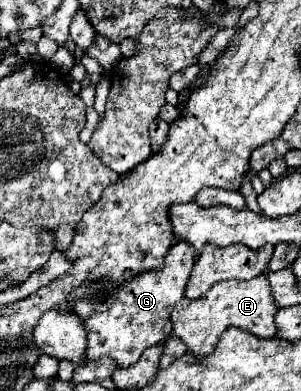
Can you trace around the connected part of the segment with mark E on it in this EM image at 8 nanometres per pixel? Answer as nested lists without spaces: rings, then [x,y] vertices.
[[[256,276],[250,282],[242,280],[226,280],[220,284],[214,284],[200,300],[180,300],[180,304],[174,306],[170,320],[174,326],[174,334],[188,346],[188,354],[192,356],[208,356],[216,342],[220,340],[220,334],[236,326],[244,332],[250,332],[258,338],[274,338],[276,326],[274,326],[274,314],[276,306],[272,300],[272,294],[268,290],[268,280],[266,276]]]

